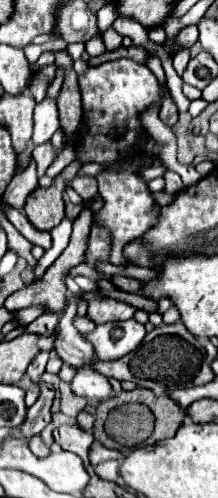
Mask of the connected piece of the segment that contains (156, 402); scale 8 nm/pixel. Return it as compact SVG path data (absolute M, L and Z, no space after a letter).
M135 388L131 392L121 392L119 396L113 396L105 402L101 402L97 406L97 414L95 414L95 426L93 426L93 436L97 440L101 440L107 448L115 448L115 442L107 440L105 438L105 432L103 432L103 422L109 414L109 410L113 410L115 406L121 406L121 404L127 404L127 402L141 402L141 404L147 404L151 408L151 412L155 414L155 432L151 434L149 438L149 444L155 444L159 440L165 440L165 438L173 438L175 432L179 430L179 426L183 424L187 412L173 400L169 398L167 394L161 394L161 396L155 396L151 390L141 390L141 388Z

